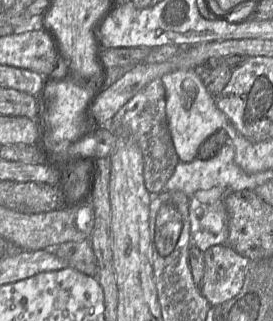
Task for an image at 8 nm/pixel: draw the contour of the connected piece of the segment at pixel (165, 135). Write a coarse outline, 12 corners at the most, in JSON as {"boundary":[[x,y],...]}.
{"boundary":[[155,79],[107,125],[135,143],[154,196],[179,162]]}

